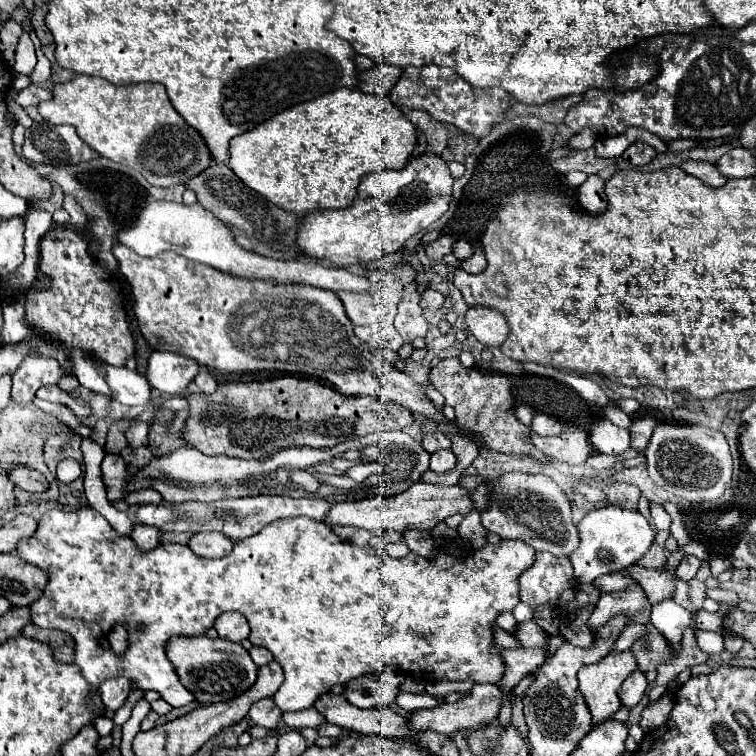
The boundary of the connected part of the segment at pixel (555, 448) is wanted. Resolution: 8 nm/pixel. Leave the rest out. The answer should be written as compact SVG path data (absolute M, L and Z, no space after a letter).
M531 431L531 443L545 455L571 465L581 465L593 453L585 431L567 431L555 437L539 437Z

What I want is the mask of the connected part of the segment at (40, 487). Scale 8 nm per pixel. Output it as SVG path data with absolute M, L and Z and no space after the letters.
M15 467L11 471L11 481L31 493L45 493L49 489L49 481L45 479L45 475L41 475L39 471L31 469L31 467Z

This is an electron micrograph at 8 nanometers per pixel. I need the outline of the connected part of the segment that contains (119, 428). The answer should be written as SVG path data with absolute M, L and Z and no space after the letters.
M121 419L111 425L111 429L107 433L107 443L105 443L107 453L121 453L127 447L125 431L129 429L129 425L131 425L131 419Z

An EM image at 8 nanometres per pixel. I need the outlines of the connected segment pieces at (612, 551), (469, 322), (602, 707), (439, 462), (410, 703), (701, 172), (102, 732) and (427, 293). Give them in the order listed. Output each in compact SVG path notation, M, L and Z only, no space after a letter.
M609 505L603 509L595 509L583 517L579 523L581 545L571 555L571 565L575 569L577 583L591 583L597 577L613 571L625 571L627 567L635 565L655 541L657 529L649 525L649 521L639 511L629 511L617 505Z
M471 307L465 315L465 325L483 345L489 347L501 347L509 333L505 317L499 311L485 307Z
M611 651L599 663L579 671L579 687L593 715L593 725L607 721L619 707L617 689L637 669L637 659L631 651Z
M441 449L441 451L435 451L431 453L431 469L437 471L437 473L445 473L445 471L451 471L455 467L455 455L451 449Z
M399 693L397 699L395 699L395 703L401 709L405 709L405 711L411 713L415 709L431 709L431 707L435 707L437 699L431 697L431 695L427 695L427 693L423 693L423 695L417 695L417 693Z
M685 161L685 163L681 165L681 169L683 169L685 173L691 173L693 177L701 179L701 181L703 181L705 185L709 185L709 187L723 187L723 185L727 183L727 177L723 177L723 175L715 169L715 165L711 165L711 163Z
M101 716L94 721L94 727L101 737L111 735L115 724L112 719Z
M427 287L421 295L421 307L423 309L441 309L445 303L445 295L439 293L437 289L433 287Z

